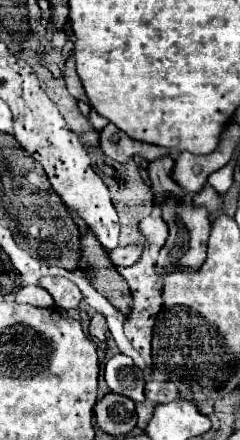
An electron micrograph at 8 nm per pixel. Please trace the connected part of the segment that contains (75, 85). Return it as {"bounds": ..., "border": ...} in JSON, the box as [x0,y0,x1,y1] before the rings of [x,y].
{"bounds":[64,56,88,100],"border":[[[70,56],[70,60],[66,62],[66,68],[64,68],[64,80],[66,80],[66,88],[68,88],[68,92],[76,98],[76,100],[88,100],[86,98],[86,92],[84,92],[84,88],[82,88],[82,82],[80,82],[80,78],[78,78],[78,74],[76,74],[76,66],[74,66],[74,58]]]}

